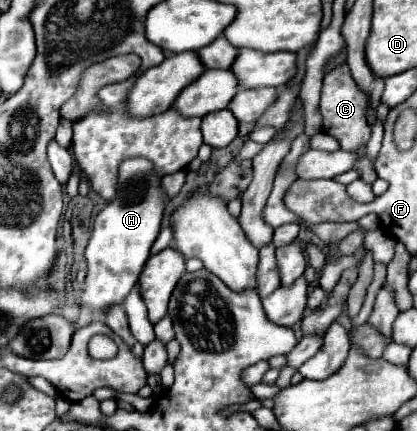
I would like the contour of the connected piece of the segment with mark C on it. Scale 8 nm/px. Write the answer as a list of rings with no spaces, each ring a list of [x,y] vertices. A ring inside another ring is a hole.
[[[346,63],[336,67],[334,71],[330,71],[324,77],[324,85],[322,85],[322,97],[320,97],[320,113],[322,113],[322,119],[324,119],[322,121],[322,131],[336,137],[344,151],[358,151],[358,149],[366,147],[366,143],[370,139],[370,133],[372,133],[372,129],[366,123],[368,103],[370,103],[370,95],[364,93],[356,85],[356,81],[352,79]]]

